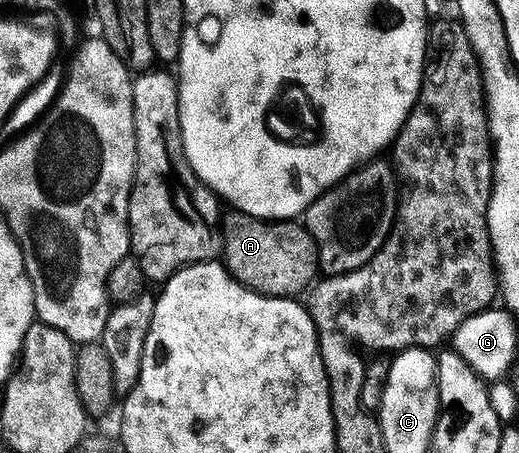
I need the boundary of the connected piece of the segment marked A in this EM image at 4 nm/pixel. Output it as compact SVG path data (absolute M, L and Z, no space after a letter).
M234 213L223 226L224 266L242 286L262 295L289 298L305 292L319 272L318 250L305 226L295 220L262 220Z

